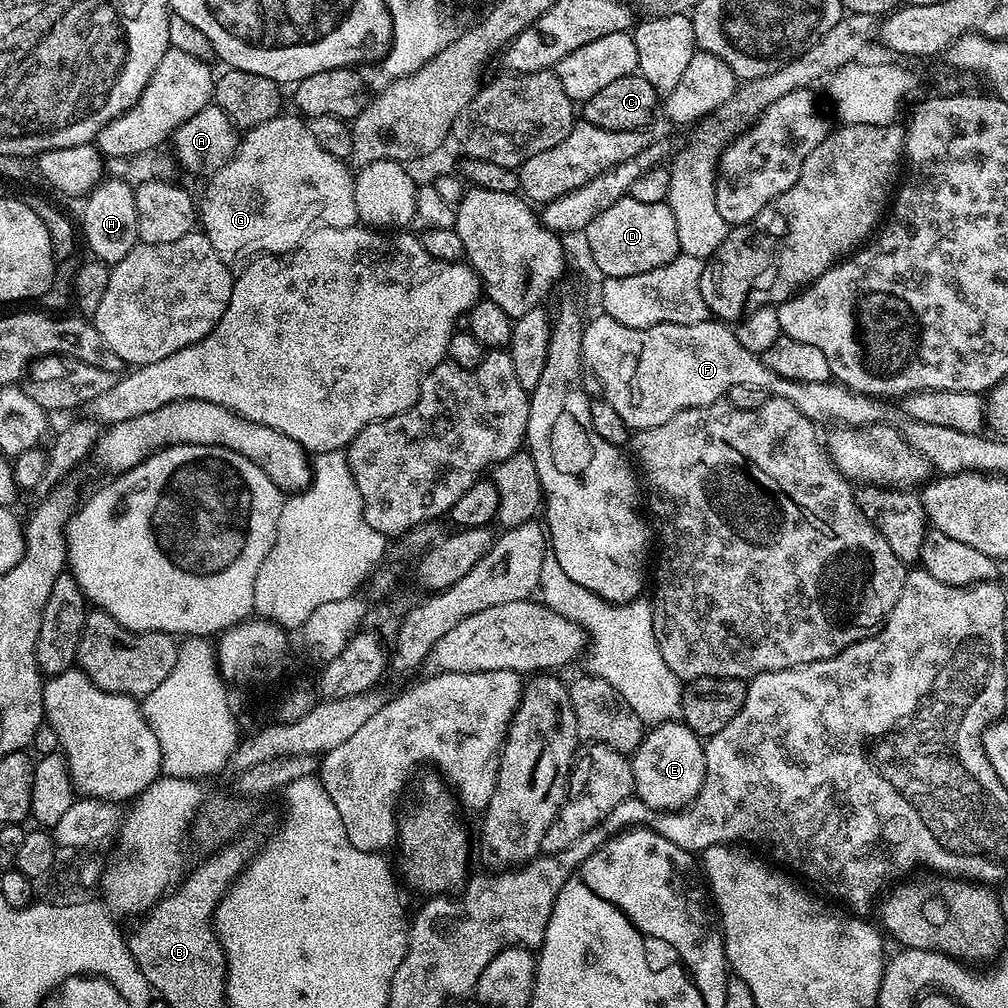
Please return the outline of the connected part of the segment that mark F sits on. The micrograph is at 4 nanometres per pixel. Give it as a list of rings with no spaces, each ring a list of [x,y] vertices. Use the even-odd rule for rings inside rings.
[[[597,314],[584,326],[582,366],[584,387],[593,397],[602,397],[606,402],[610,402],[610,406],[618,410],[622,422],[626,422],[632,430],[662,426],[662,422],[670,422],[670,418],[674,418],[674,414],[682,410],[701,408],[723,401],[730,386],[761,388],[798,406],[798,410],[807,420],[820,426],[829,423],[828,425],[845,428],[865,428],[871,424],[879,424],[885,419],[885,403],[881,399],[852,392],[843,384],[835,382],[794,382],[774,375],[757,353],[746,350],[746,346],[738,342],[735,331],[727,323],[715,318],[693,324],[655,324],[649,328],[631,328],[622,326],[622,322],[614,322],[614,318]]]

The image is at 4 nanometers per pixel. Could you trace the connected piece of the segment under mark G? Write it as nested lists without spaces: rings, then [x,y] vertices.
[[[281,114],[270,118],[270,122],[262,122],[262,126],[254,126],[247,129],[239,137],[236,152],[230,158],[230,162],[226,162],[226,166],[222,166],[215,174],[207,181],[208,184],[204,188],[204,197],[199,197],[198,200],[198,224],[202,229],[204,236],[210,238],[210,246],[214,246],[214,250],[218,254],[218,258],[222,258],[225,264],[235,265],[235,260],[239,262],[247,262],[261,254],[287,254],[312,231],[313,228],[351,228],[357,223],[357,215],[355,210],[354,188],[355,179],[354,172],[347,168],[345,161],[334,154],[328,153],[318,139],[311,133],[309,125],[305,123],[299,115]]]

